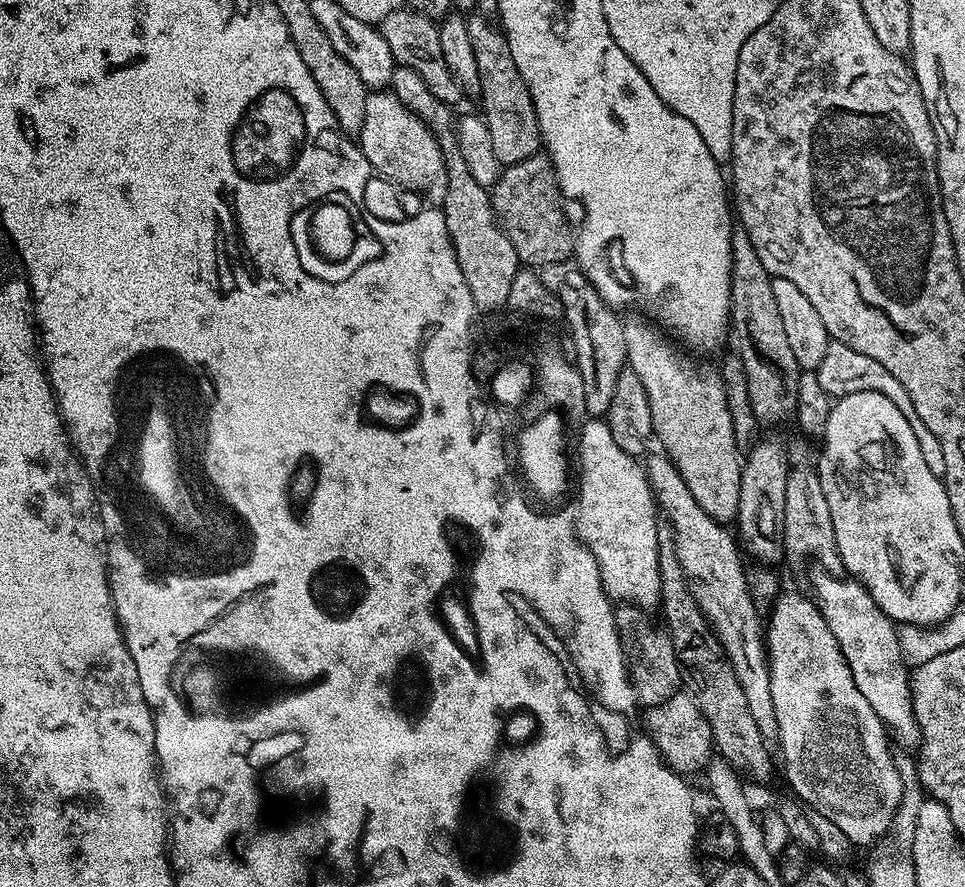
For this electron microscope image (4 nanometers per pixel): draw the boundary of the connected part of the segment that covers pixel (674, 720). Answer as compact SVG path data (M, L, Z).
M681 690L674 693L669 700L653 708L644 708L642 727L654 742L665 764L669 764L673 772L681 776L691 777L691 772L698 773L708 767L714 755L710 722L702 714L695 696Z

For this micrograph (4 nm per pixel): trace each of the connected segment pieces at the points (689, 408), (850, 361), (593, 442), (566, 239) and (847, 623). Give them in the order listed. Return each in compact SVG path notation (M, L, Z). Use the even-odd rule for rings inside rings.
M624 320L628 359L626 368L627 371L638 374L638 379L646 390L655 443L661 444L657 445L682 474L683 481L690 487L694 500L702 510L720 523L731 523L738 510L742 464L738 456L736 460L738 449L734 438L734 424L730 422L730 409L726 407L726 390L720 373L713 369L711 372L704 364L695 364L691 355L680 356L681 349L655 323L644 320Z
M832 342L829 343L821 364L814 371L814 377L820 383L819 391L831 398L839 398L846 394L862 394L863 392L886 394L886 398L890 398L890 402L894 402L894 406L898 406L898 410L902 410L906 422L910 422L910 430L914 430L914 438L918 438L918 446L922 450L928 469L934 475L943 477L946 461L938 438L934 438L933 432L926 427L926 422L922 422L922 418L918 418L918 414L914 411L914 402L910 402L910 394L906 394L902 382L898 382L898 378L894 378L894 374L890 374L890 370L886 370L886 366L874 362L874 358L866 358L866 354L858 354L858 350L850 350L850 346Z
M588 418L579 428L581 470L576 497L576 535L594 554L603 590L614 602L652 610L660 603L661 576L657 550L658 509L647 471L635 457L619 448L605 419Z
M537 154L517 164L507 165L496 179L490 195L492 208L496 211L496 221L500 223L500 229L506 234L506 238L510 238L510 246L514 246L521 265L538 270L550 262L565 262L573 255L574 232L573 229L568 229L568 220L560 205L562 193L556 182L556 171L547 154Z
M816 570L812 584L816 587L814 603L820 609L826 626L830 626L830 634L834 634L844 661L850 666L850 674L858 690L862 690L862 698L874 706L874 714L883 720L891 739L895 743L897 740L901 749L915 749L920 742L920 727L914 718L910 668L900 650L897 625L876 605L867 588L855 578Z

